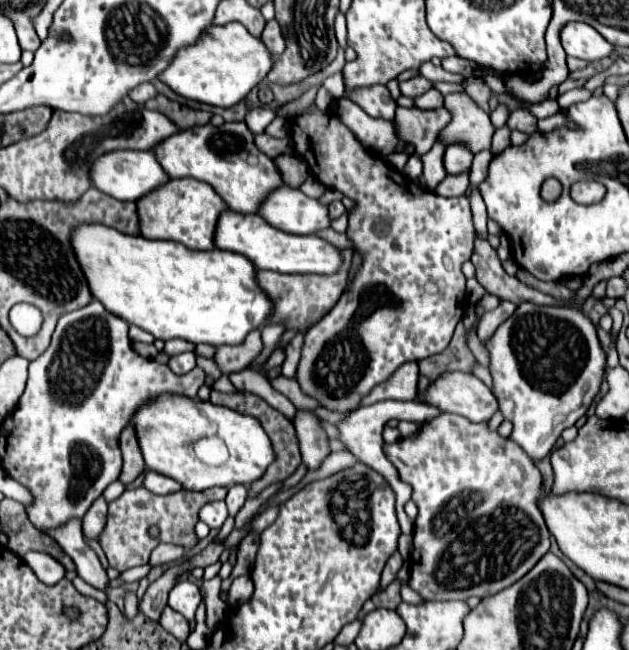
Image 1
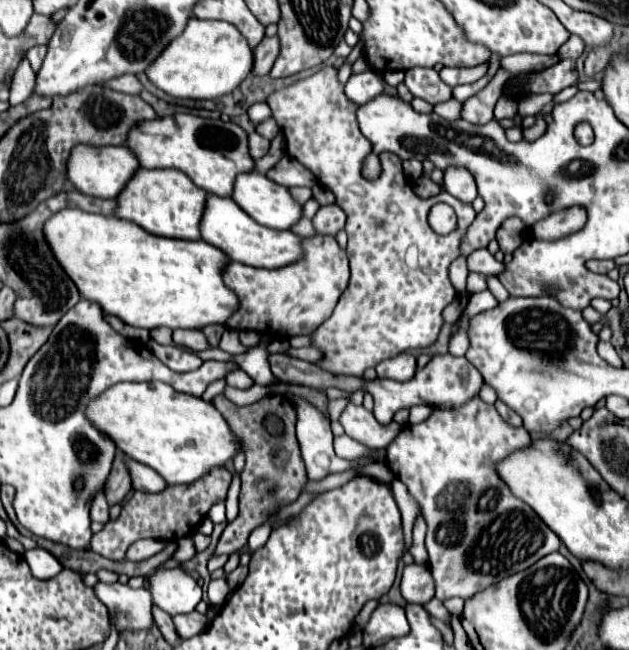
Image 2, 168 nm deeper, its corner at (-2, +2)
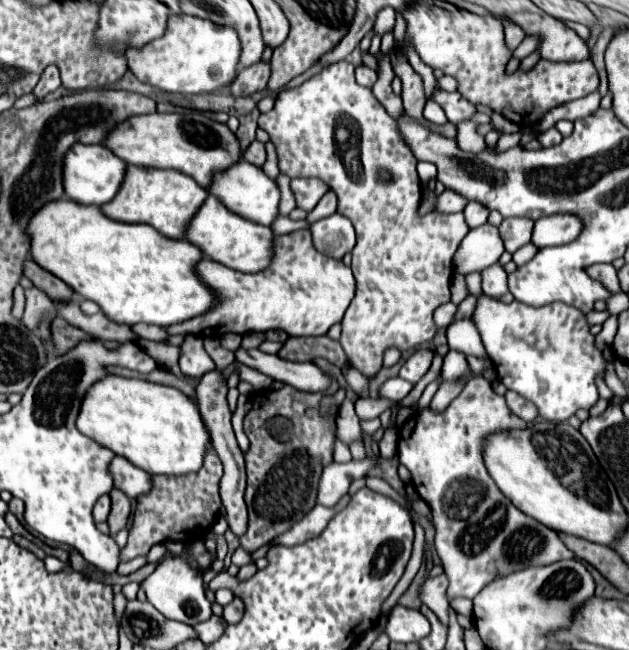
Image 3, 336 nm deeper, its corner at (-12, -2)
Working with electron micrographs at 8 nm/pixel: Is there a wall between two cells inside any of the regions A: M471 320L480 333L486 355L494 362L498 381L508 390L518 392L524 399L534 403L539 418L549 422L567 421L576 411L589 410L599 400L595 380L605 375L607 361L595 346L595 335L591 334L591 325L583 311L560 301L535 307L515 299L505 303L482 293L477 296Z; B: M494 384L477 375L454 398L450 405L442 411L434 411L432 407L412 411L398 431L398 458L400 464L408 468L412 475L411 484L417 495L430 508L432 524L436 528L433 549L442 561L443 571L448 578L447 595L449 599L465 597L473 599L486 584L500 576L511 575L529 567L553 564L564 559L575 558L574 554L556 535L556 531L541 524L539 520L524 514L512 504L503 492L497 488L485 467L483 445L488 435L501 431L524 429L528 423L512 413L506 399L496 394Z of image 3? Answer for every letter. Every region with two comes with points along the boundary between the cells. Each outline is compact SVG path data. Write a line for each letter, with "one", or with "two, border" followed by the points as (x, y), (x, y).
A: one
B: one

